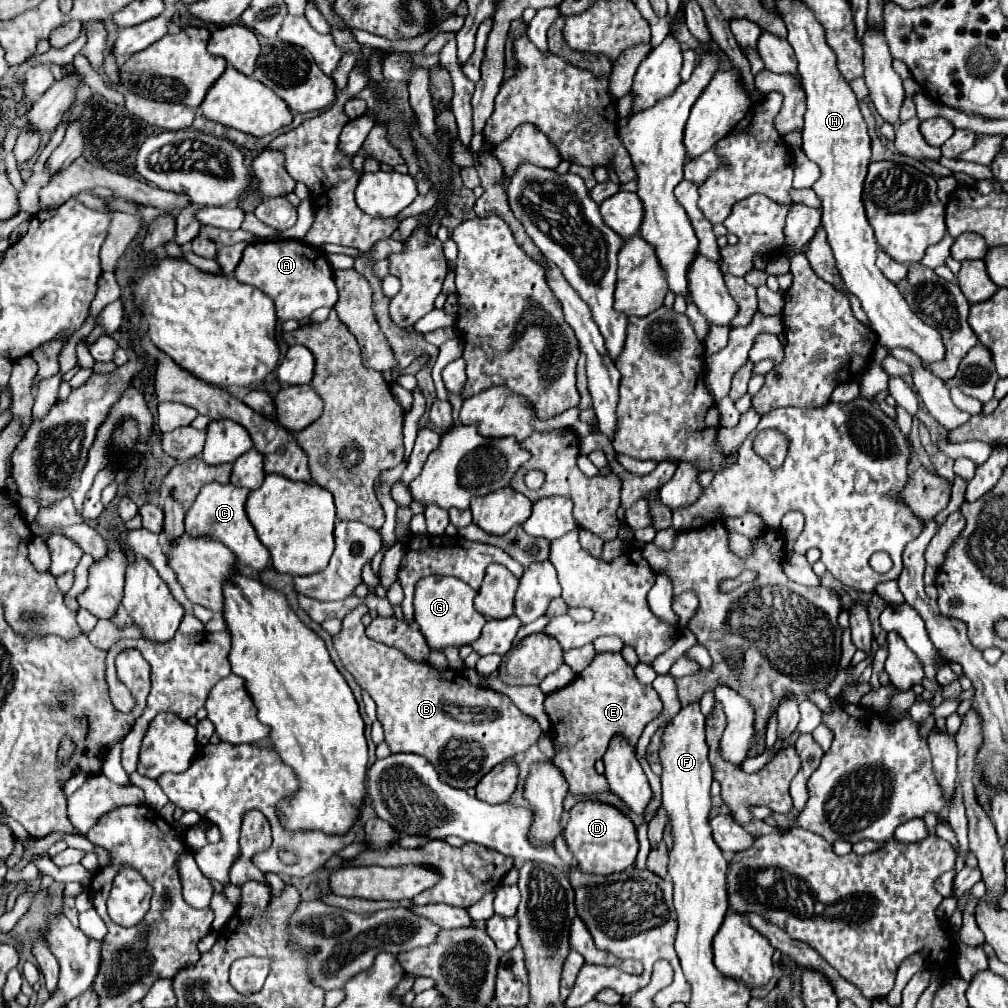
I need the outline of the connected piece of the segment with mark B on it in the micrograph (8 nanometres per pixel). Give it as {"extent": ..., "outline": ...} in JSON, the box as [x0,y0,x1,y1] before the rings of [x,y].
{"extent":[333,604,543,788],"outline":[[[361,604],[359,608],[351,610],[343,618],[341,632],[333,638],[335,650],[345,664],[345,668],[353,674],[357,684],[365,688],[371,698],[377,704],[377,720],[385,728],[385,740],[391,748],[391,752],[411,752],[425,756],[433,768],[439,772],[439,778],[453,786],[453,788],[475,788],[479,780],[499,762],[505,762],[513,758],[519,752],[525,752],[531,748],[539,736],[543,734],[539,722],[533,716],[527,716],[521,712],[509,696],[499,694],[489,688],[473,686],[461,672],[453,672],[451,668],[445,672],[437,672],[427,662],[411,662],[401,650],[395,650],[393,646],[373,642],[367,638],[363,628],[363,614],[367,614],[367,606]]]}

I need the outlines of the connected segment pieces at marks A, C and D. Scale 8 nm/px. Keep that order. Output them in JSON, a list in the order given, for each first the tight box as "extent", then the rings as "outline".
[{"extent":[235,240,339,322],"outline":[[[273,240],[273,242],[253,242],[245,248],[243,258],[235,270],[235,278],[243,284],[253,284],[255,288],[263,290],[273,302],[275,302],[275,310],[277,310],[277,318],[281,322],[285,320],[305,320],[311,316],[313,310],[325,306],[325,308],[333,308],[339,294],[337,294],[337,286],[333,280],[333,270],[323,252],[319,248],[311,248],[309,244],[297,242],[297,240]]]},{"extent":[185,482,269,578],"outline":[[[211,482],[211,484],[203,486],[195,504],[189,508],[189,512],[185,516],[185,528],[193,536],[215,538],[215,540],[223,542],[225,546],[229,546],[231,552],[237,556],[237,560],[243,566],[253,568],[253,578],[259,578],[259,572],[269,562],[269,550],[265,550],[261,540],[257,538],[257,532],[245,514],[247,496],[249,496],[249,490],[243,490],[243,488],[237,488],[231,484]]]},{"extent":[563,800,639,874],"outline":[[[593,800],[577,802],[569,810],[569,820],[565,824],[563,836],[581,870],[593,874],[613,874],[631,868],[635,864],[635,856],[639,850],[637,832],[631,818],[625,816],[613,804],[605,802],[593,802]]]}]

